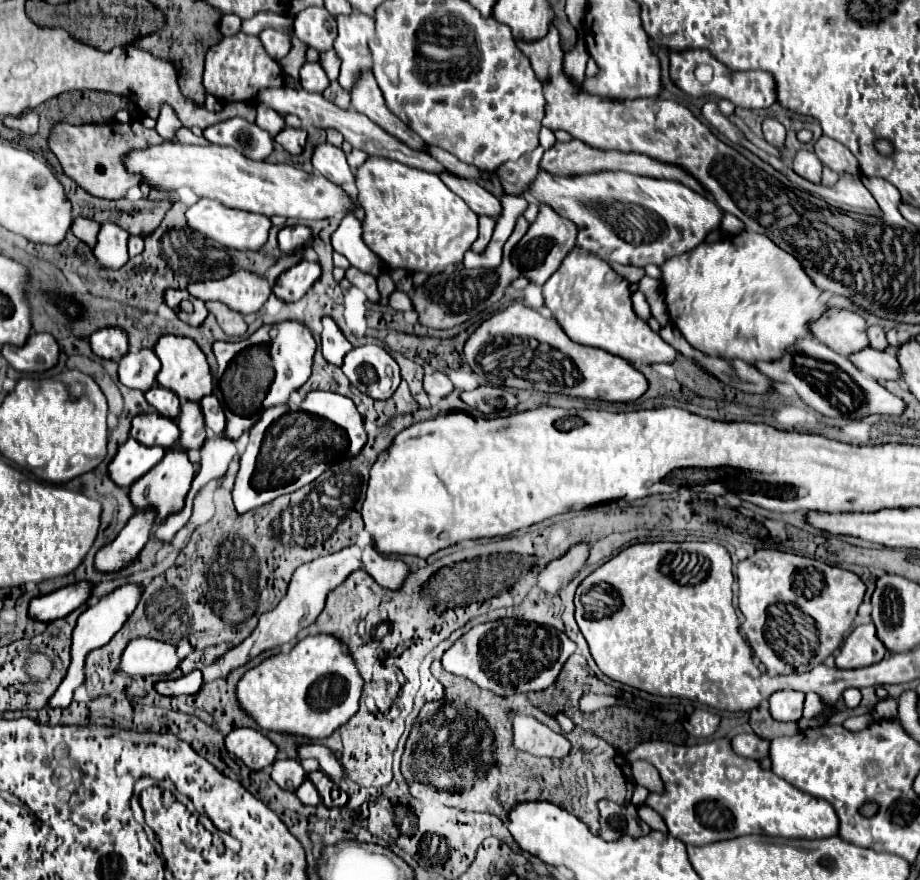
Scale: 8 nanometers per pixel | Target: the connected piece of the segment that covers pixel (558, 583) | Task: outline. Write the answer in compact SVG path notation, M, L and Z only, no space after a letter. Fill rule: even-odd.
M580 542L568 548L568 552L556 560L552 560L536 578L536 586L546 594L558 594L566 584L570 584L580 570L586 566L590 556L590 544Z

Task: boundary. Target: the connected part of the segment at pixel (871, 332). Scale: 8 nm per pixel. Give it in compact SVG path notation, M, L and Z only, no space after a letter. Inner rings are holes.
M870 326L868 328L868 338L870 338L872 348L876 348L876 350L886 350L888 348L888 340L886 340L886 334L884 334L882 326Z

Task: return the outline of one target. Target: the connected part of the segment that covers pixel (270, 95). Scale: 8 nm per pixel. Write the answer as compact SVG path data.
M270 88L270 90L260 90L258 96L256 96L256 102L264 104L264 106L268 106L268 108L280 112L280 114L296 114L298 118L312 122L316 128L334 128L334 130L338 130L344 136L346 142L352 144L352 148L364 150L370 156L390 158L390 160L408 164L412 168L420 168L420 170L436 172L436 174L438 174L438 170L444 170L444 166L438 164L432 156L418 154L416 150L410 150L404 142L398 142L398 138L394 138L388 132L384 132L378 124L374 124L364 114L356 112L354 108L348 108L348 110L338 108L334 102L322 98L322 94L310 94L306 90L290 90L290 88Z

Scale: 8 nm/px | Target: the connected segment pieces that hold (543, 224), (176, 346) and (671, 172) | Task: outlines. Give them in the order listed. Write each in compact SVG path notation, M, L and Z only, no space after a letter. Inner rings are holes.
M540 204L536 220L528 226L528 232L514 246L512 260L522 272L522 276L526 276L532 284L542 286L560 268L562 260L574 246L576 246L576 230L572 230L572 220L560 216L548 204Z
M164 334L164 336L158 338L158 342L154 346L154 352L158 354L158 358L162 362L162 370L158 372L158 384L164 386L164 388L170 388L178 398L200 400L202 396L210 394L214 390L212 372L206 364L206 356L192 338Z
M570 140L570 142L556 142L550 150L544 152L542 160L540 160L540 170L550 172L554 176L582 176L582 174L592 174L592 172L602 172L602 170L622 170L622 172L630 172L630 174L638 174L638 176L650 176L650 178L664 178L664 180L674 180L680 182L684 186L688 186L690 190L698 190L704 192L702 186L690 178L690 174L686 174L682 168L672 166L672 164L662 164L658 160L652 160L648 156L642 154L624 154L624 152L604 152L604 150L596 150L586 146L584 142L578 140Z

